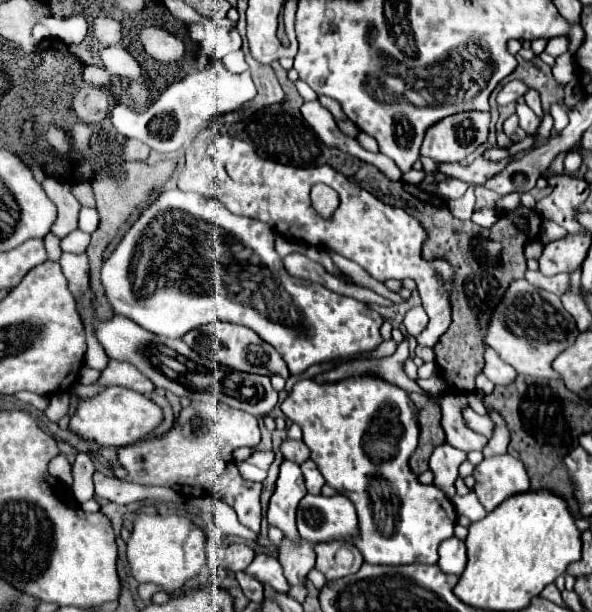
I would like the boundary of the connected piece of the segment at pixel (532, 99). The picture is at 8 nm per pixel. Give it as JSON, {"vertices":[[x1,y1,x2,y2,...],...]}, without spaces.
{"vertices":[[530,89,526,95,524,95,524,101,526,105,530,105,530,109,538,115,538,119,542,121,544,119,544,111,542,111,542,103,540,103,540,93,536,89]]}

